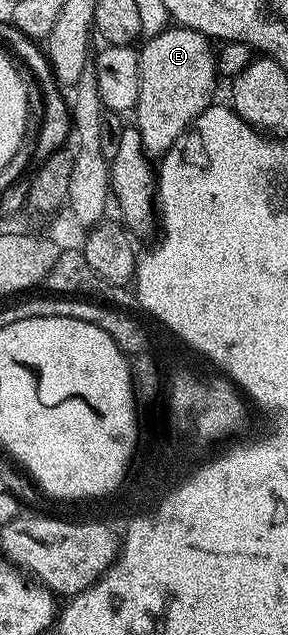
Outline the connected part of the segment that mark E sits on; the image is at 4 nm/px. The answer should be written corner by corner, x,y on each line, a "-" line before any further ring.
168,27
142,42
139,98
133,110
133,125
141,135
143,150
148,157
163,158
179,136
213,104
216,100
215,81
217,49
205,35
192,29

